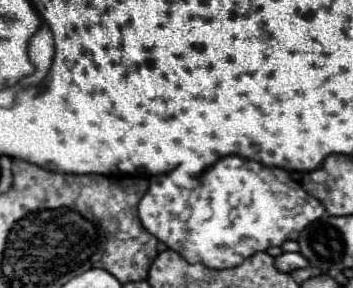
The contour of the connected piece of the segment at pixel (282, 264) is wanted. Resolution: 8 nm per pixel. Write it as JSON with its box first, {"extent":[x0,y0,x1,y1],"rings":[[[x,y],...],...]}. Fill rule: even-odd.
{"extent":[274,254,308,272],"rings":[[[280,254],[274,258],[274,266],[280,270],[280,272],[292,272],[296,268],[306,268],[308,266],[308,260],[304,260],[304,256],[300,254]]]}

